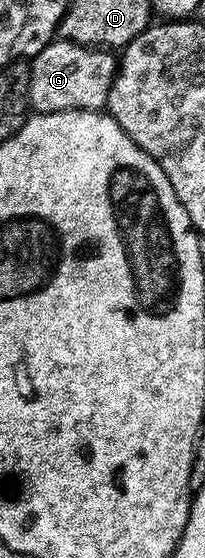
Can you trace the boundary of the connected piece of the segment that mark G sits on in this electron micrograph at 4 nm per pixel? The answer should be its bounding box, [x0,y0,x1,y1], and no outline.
[29,39,118,113]

